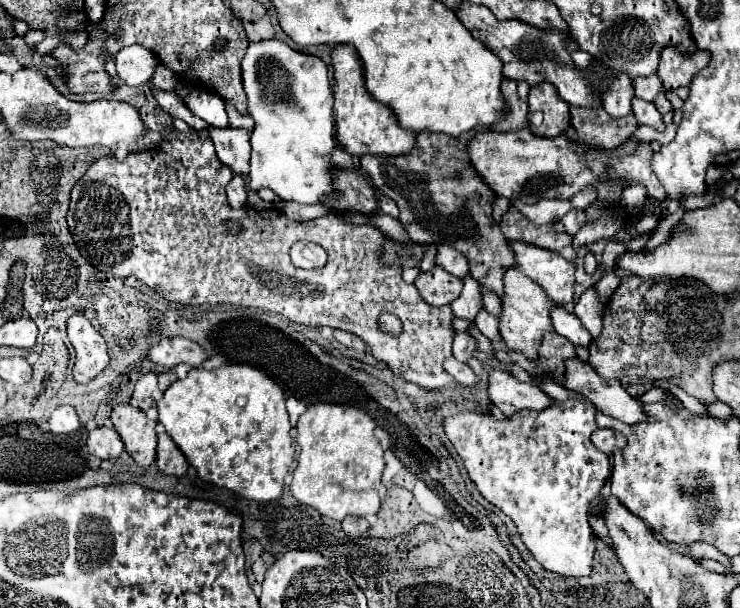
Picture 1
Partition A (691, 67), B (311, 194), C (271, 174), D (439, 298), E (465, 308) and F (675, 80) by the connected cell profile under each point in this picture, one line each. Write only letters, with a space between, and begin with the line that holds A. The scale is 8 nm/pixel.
A F
B C
D
E

